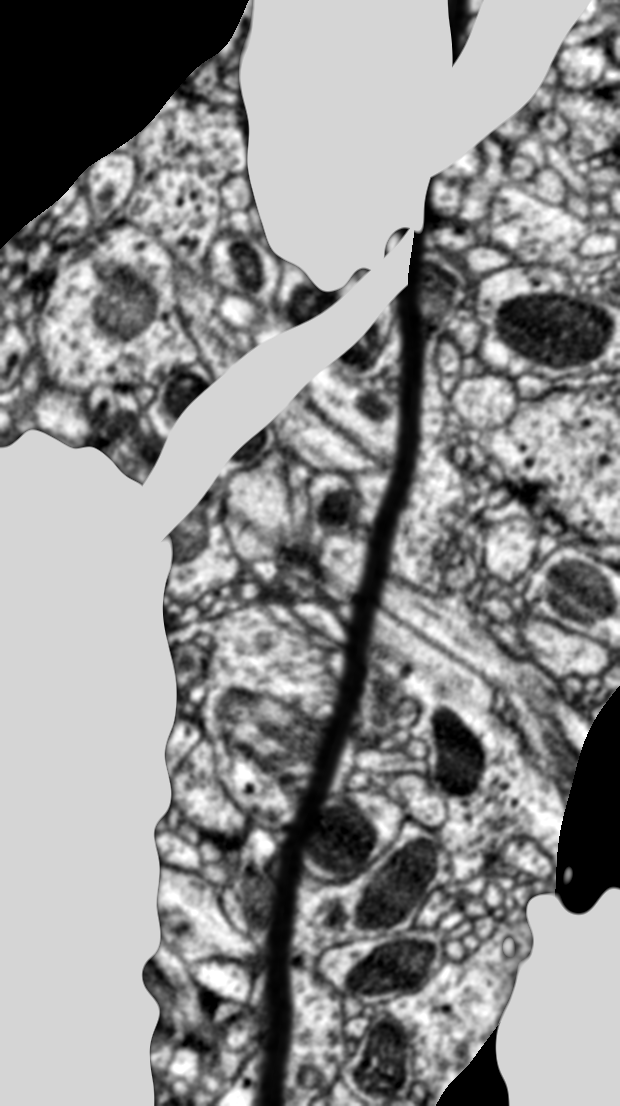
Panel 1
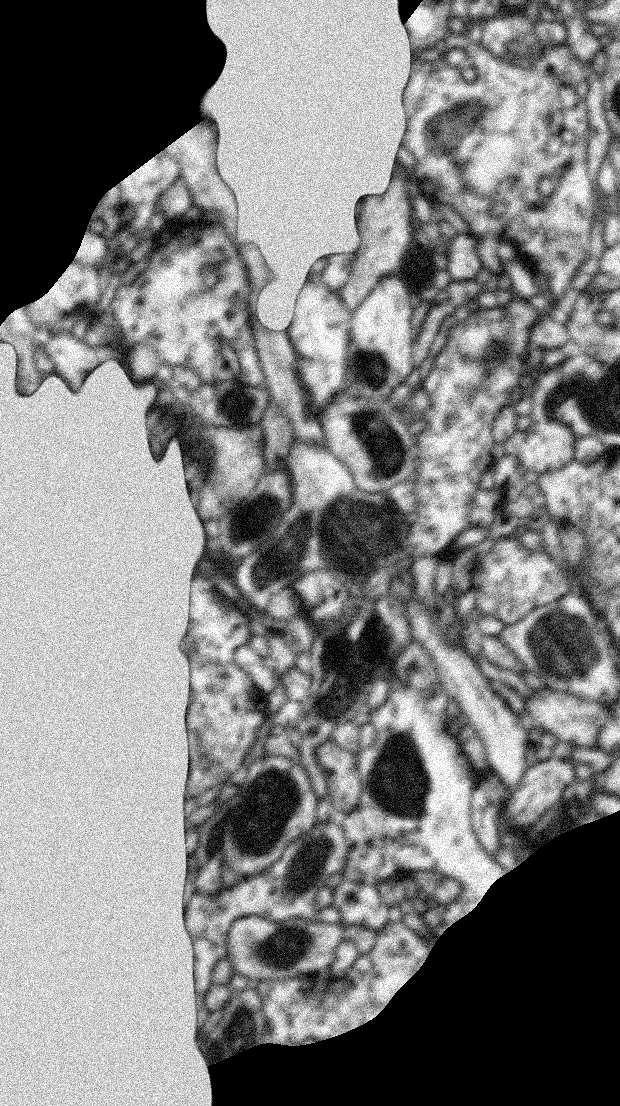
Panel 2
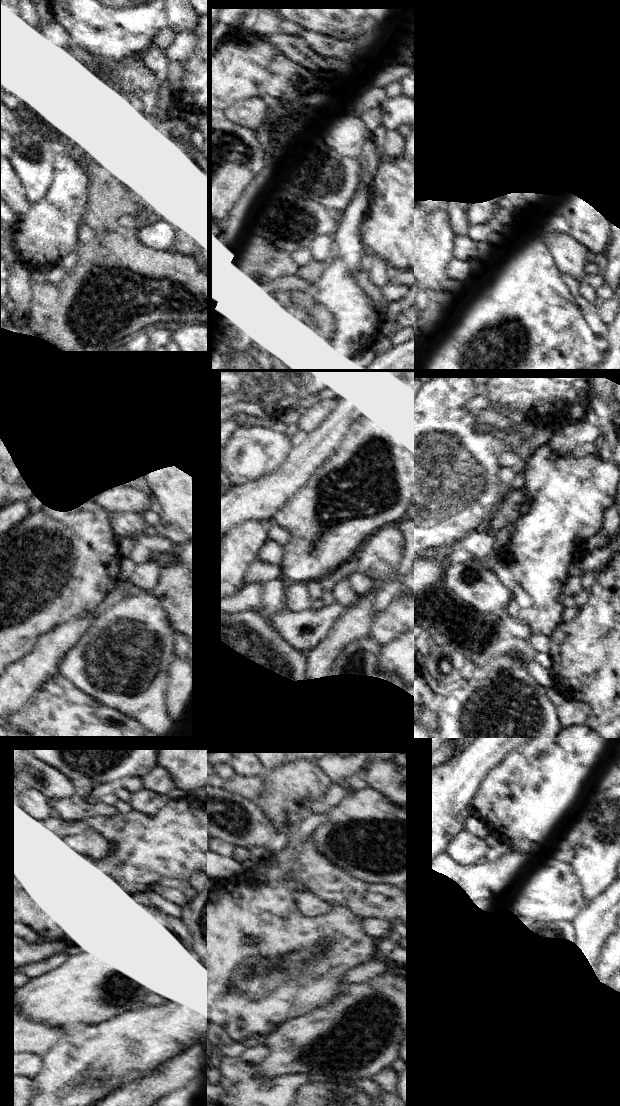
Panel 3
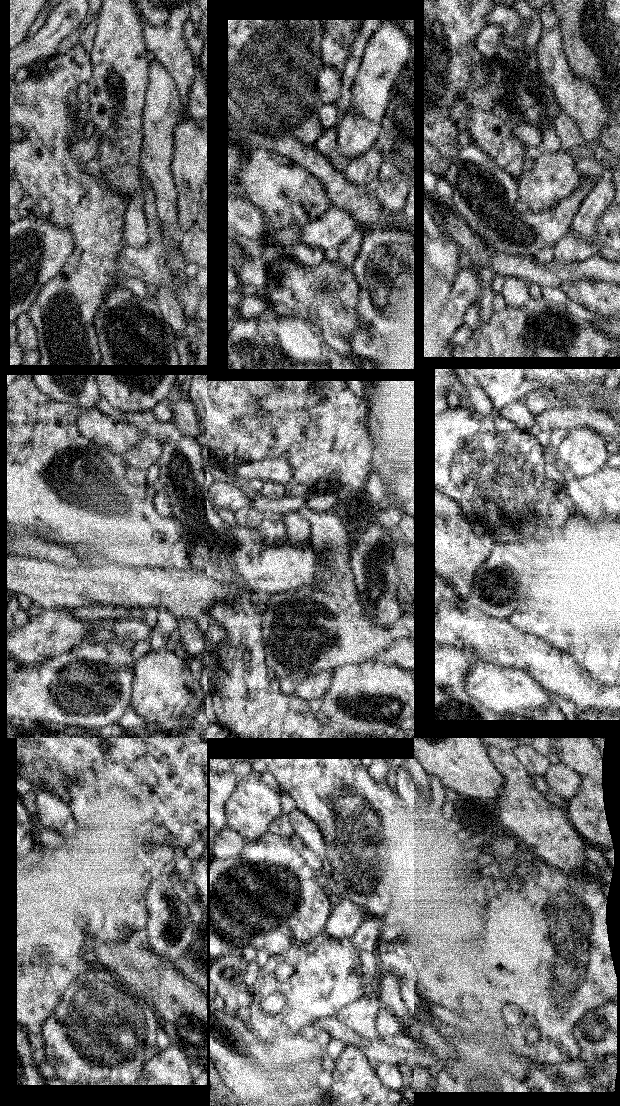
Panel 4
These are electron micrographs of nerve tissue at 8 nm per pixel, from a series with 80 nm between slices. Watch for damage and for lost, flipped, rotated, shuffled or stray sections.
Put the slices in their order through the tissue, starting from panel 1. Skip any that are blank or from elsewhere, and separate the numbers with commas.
1, 4, 2, 3

